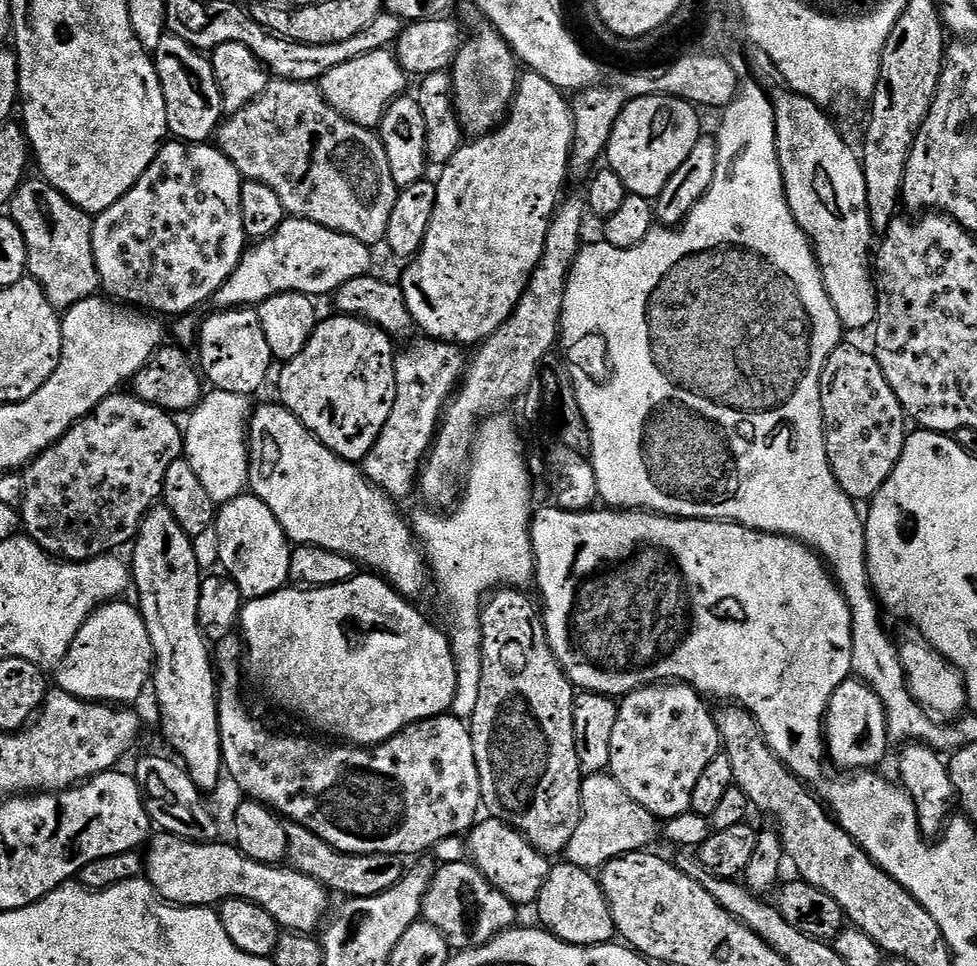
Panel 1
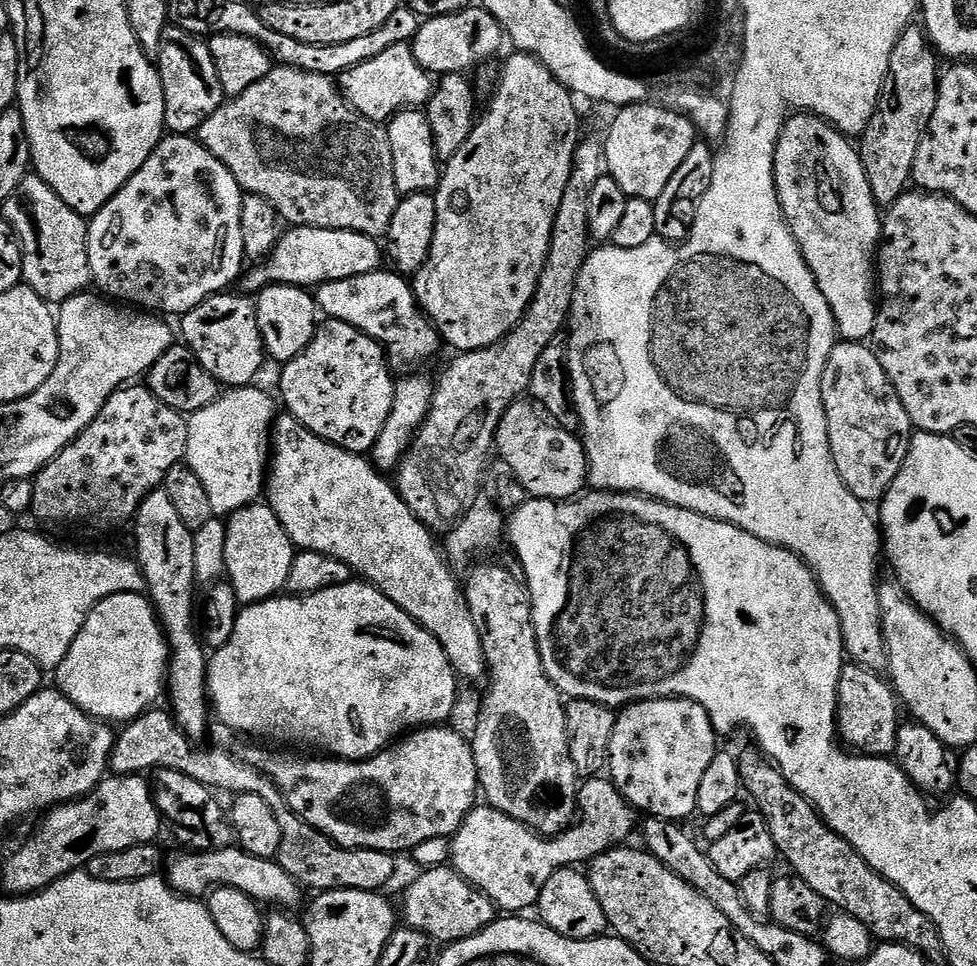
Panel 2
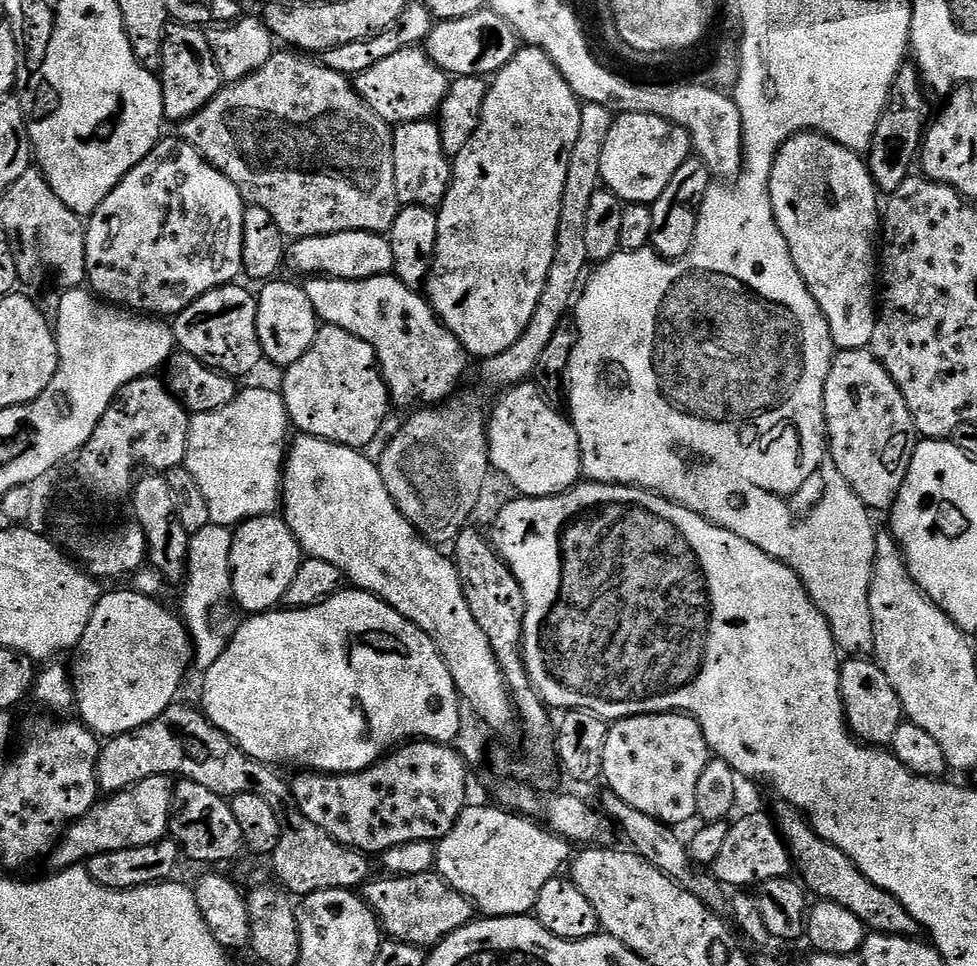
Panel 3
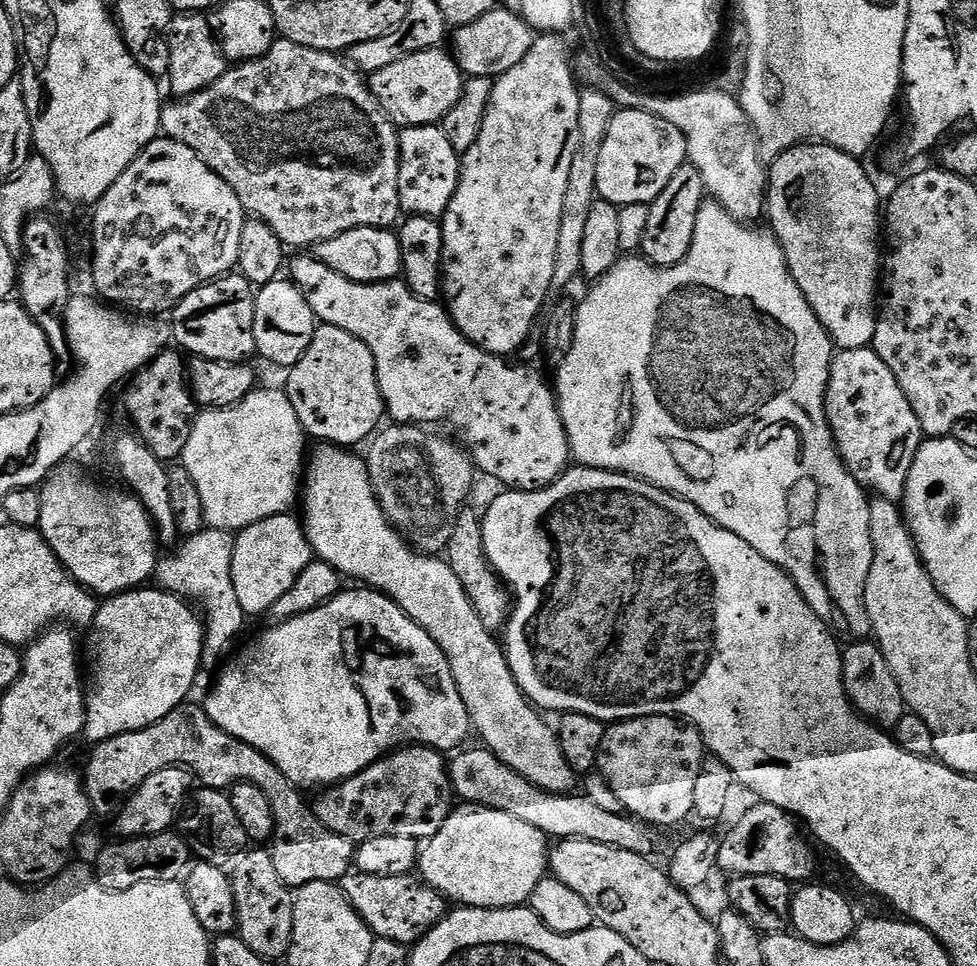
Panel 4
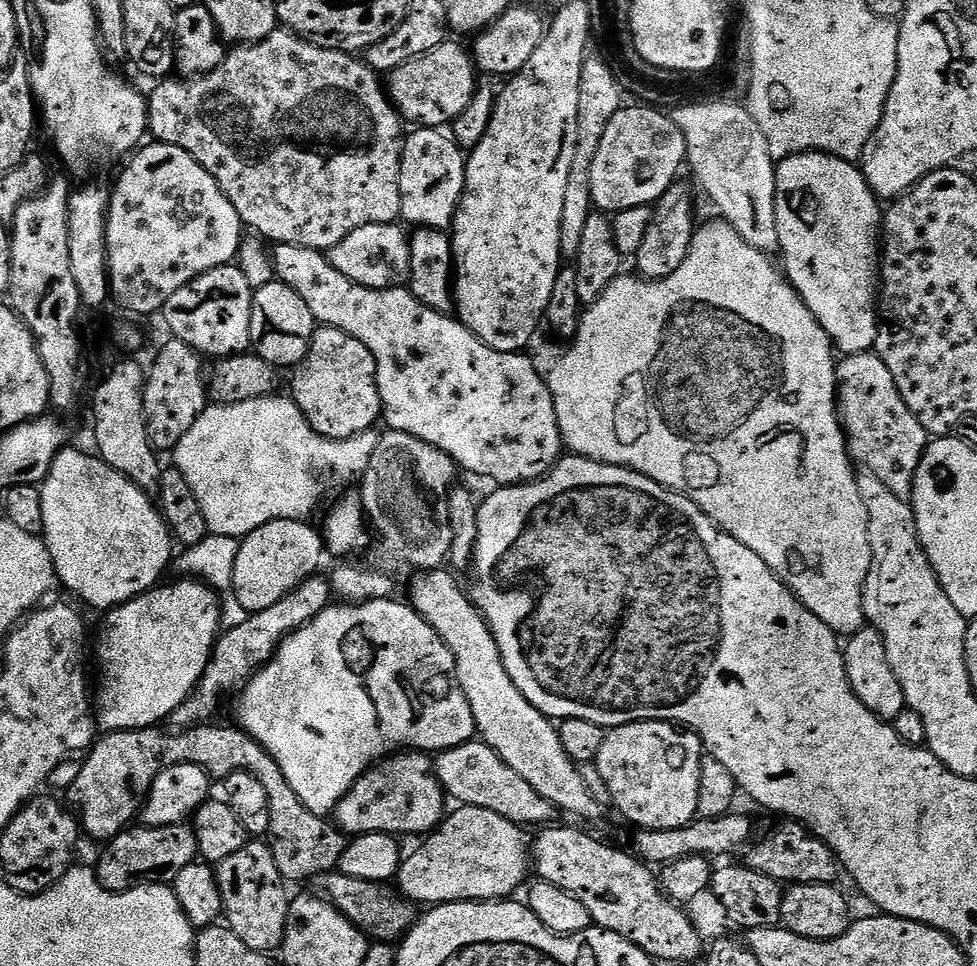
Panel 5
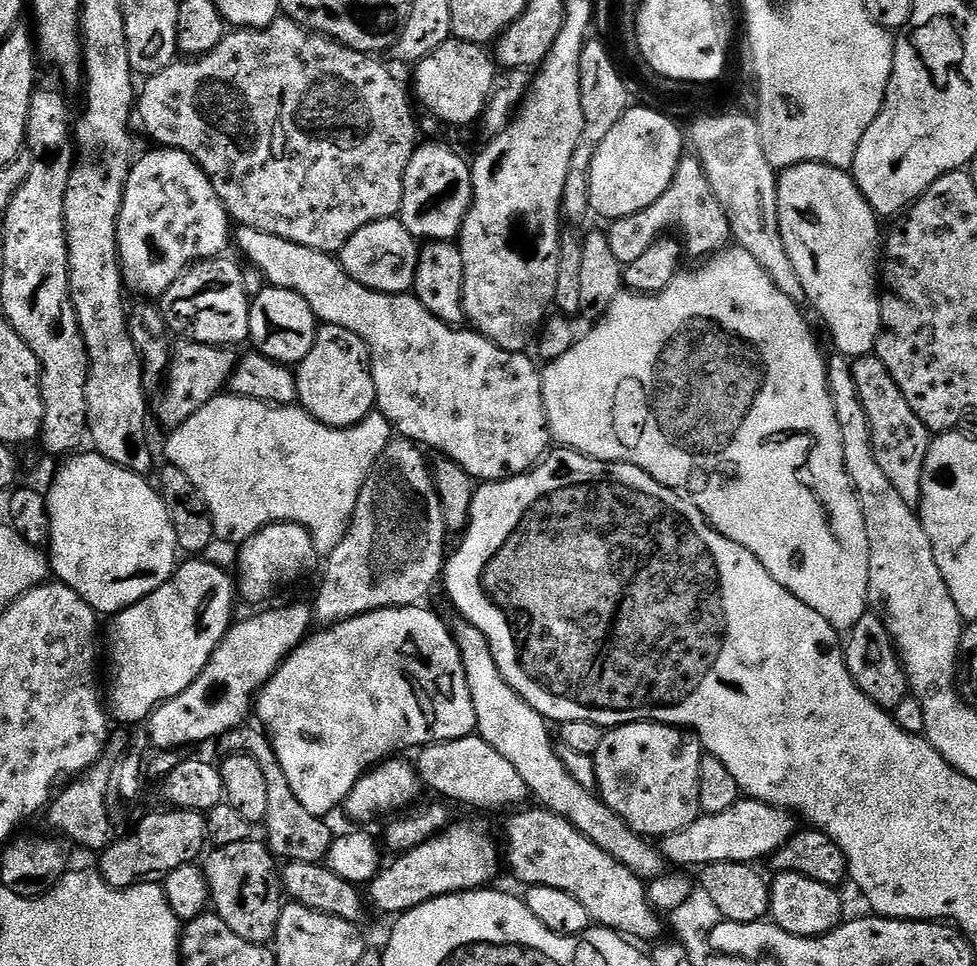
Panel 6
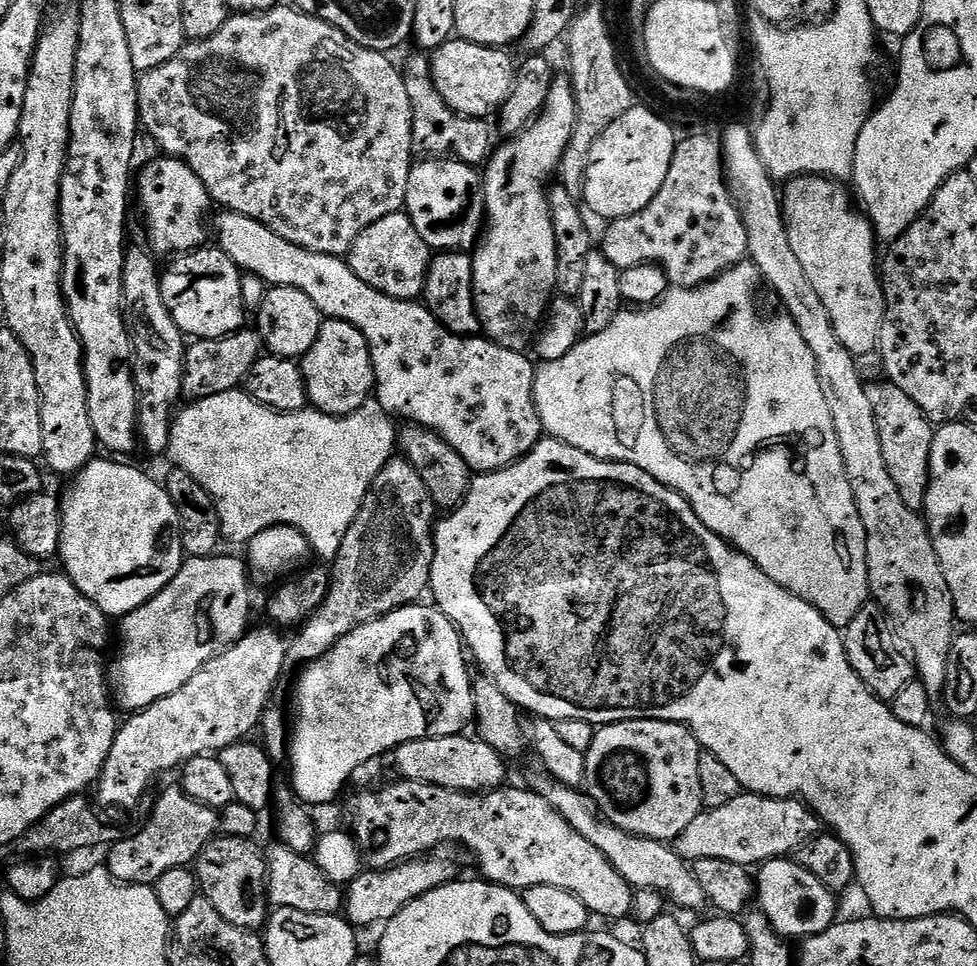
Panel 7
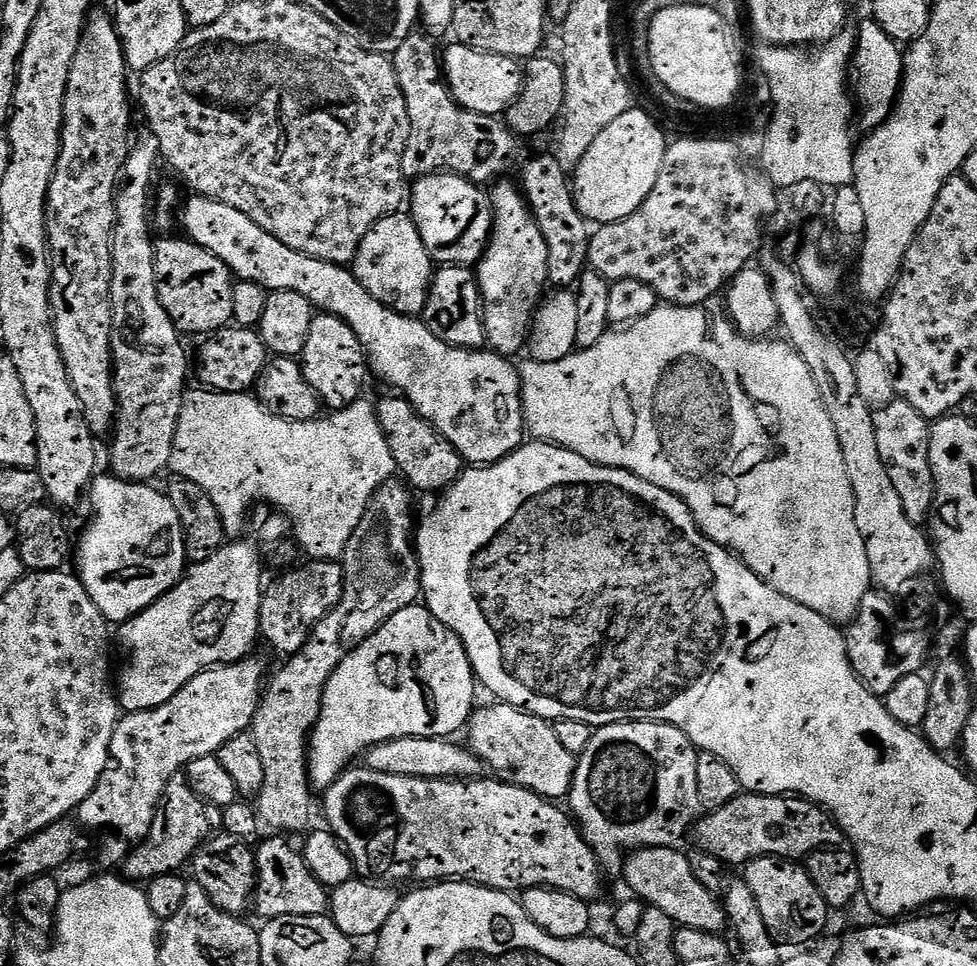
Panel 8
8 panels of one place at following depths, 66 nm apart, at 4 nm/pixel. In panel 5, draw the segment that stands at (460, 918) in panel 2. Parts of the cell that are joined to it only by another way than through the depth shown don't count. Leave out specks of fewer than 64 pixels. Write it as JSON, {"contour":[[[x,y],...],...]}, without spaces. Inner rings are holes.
{"contour":[[[339,870],[316,876],[310,881],[315,895],[326,898],[355,928],[376,942],[396,942],[416,923],[418,908],[399,891],[384,884],[375,884],[362,878],[350,878]],[[417,911],[417,912],[416,912]]]}

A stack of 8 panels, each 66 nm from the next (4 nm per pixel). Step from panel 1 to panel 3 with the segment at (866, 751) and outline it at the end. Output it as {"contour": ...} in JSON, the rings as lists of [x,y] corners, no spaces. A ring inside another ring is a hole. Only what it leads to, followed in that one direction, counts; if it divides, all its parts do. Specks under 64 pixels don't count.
{"contour":[[[848,658],[840,665],[840,697],[844,703],[844,718],[852,734],[862,742],[873,746],[891,745],[894,730],[898,730],[901,720],[905,719],[904,708],[900,705],[898,694],[894,694],[894,686],[890,686],[890,678],[881,670],[872,658]]]}

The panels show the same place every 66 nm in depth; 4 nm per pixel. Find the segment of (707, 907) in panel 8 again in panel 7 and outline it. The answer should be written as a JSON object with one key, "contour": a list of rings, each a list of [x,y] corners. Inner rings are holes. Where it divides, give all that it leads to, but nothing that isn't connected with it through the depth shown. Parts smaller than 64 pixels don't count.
{"contour":[[[547,774],[539,775],[530,783],[531,791],[546,798],[553,810],[560,812],[564,821],[574,830],[578,830],[578,834],[582,834],[582,838],[586,838],[590,846],[602,850],[610,866],[614,866],[614,870],[618,870],[618,874],[622,874],[622,878],[632,885],[633,889],[658,892],[671,903],[673,900],[680,908],[705,907],[702,886],[698,886],[698,878],[692,872],[689,861],[683,860],[675,847],[662,840],[632,836],[626,830],[614,826],[605,816],[601,816],[596,804],[583,791],[567,788],[565,784],[558,783]]]}

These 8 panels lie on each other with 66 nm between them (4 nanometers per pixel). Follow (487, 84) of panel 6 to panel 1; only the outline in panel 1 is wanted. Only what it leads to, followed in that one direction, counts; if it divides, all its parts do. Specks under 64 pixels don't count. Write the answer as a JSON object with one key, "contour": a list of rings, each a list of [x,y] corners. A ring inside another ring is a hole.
{"contour":[[[383,48],[370,50],[370,54],[362,54],[358,58],[350,58],[350,62],[334,66],[334,70],[326,70],[324,77],[318,81],[318,87],[326,102],[330,102],[338,114],[353,120],[358,126],[376,130],[393,101],[409,91],[408,83],[410,77],[396,60],[395,51]]]}

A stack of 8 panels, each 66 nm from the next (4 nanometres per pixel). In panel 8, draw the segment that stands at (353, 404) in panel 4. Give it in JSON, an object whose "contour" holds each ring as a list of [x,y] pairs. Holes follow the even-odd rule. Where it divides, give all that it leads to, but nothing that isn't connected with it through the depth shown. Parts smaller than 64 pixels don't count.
{"contour":[[[327,314],[313,315],[306,346],[298,359],[306,382],[314,386],[321,405],[328,407],[329,404],[329,409],[332,410],[348,408],[365,395],[364,383],[370,377],[368,356],[362,342],[358,342],[358,334],[354,334],[354,330],[350,330],[350,326],[342,322],[342,318]]]}

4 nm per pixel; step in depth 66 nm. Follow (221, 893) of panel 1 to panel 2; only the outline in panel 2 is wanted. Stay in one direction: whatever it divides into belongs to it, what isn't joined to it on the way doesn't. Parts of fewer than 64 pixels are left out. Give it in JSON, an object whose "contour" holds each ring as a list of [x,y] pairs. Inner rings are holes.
{"contour":[[[238,846],[211,852],[184,850],[181,853],[181,856],[176,856],[173,860],[171,857],[166,864],[166,879],[179,895],[204,898],[213,888],[233,888],[242,890],[242,894],[261,905],[272,904],[268,906],[275,906],[280,910],[296,910],[292,908],[300,904],[300,883],[290,878],[290,874],[286,874],[286,870],[282,870],[275,859],[254,858],[254,854],[243,852]]]}

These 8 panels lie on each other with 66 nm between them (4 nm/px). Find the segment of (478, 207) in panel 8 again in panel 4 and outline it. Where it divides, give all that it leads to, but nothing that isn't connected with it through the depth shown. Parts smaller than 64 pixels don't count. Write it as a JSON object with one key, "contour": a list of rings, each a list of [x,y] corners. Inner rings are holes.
{"contour":[[[435,124],[405,128],[399,133],[399,138],[398,198],[401,213],[443,217],[450,206],[450,198],[454,198],[454,190],[458,190],[461,153],[450,146],[450,138],[446,138],[443,127]]]}

